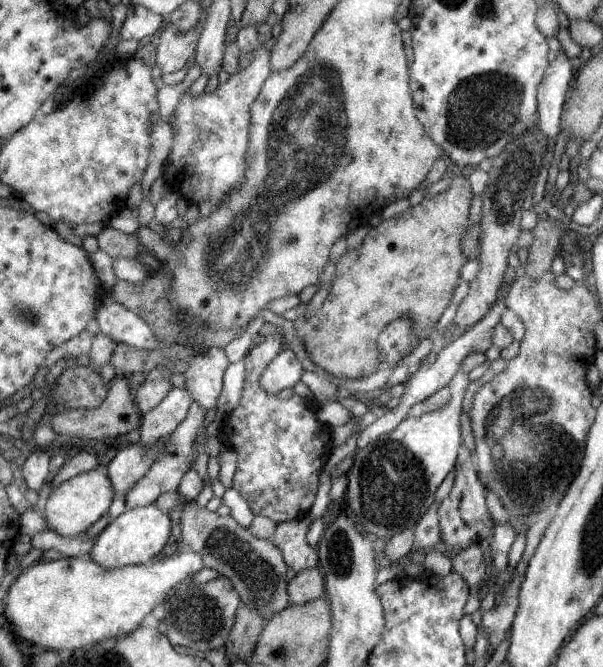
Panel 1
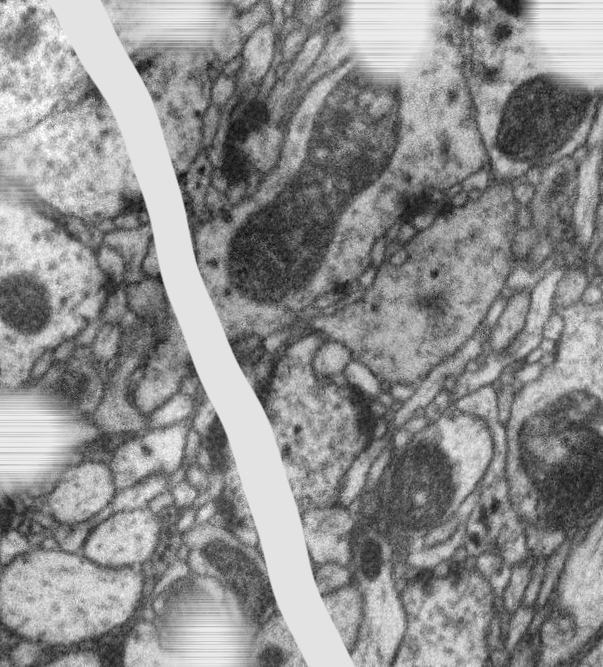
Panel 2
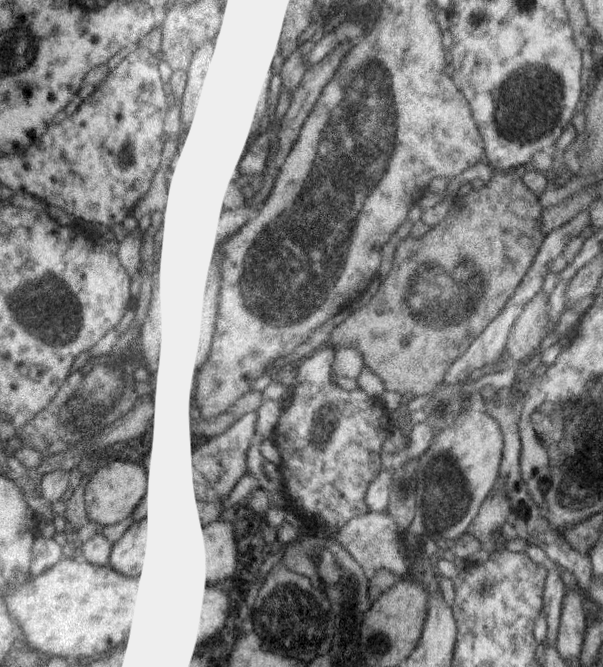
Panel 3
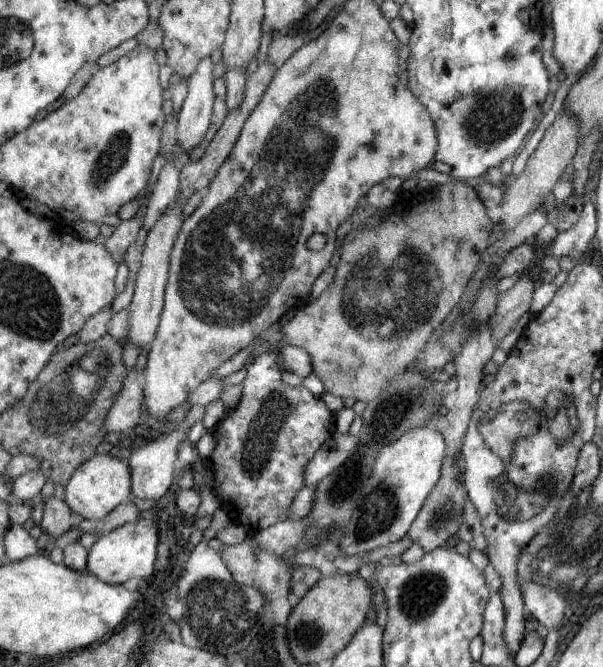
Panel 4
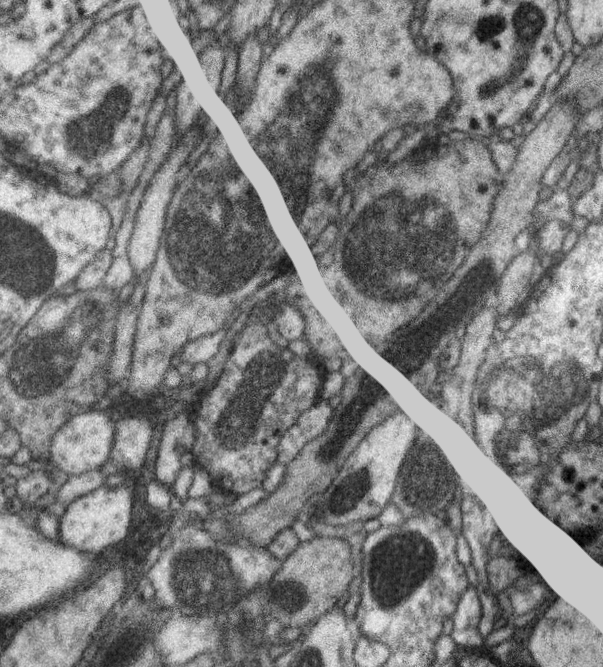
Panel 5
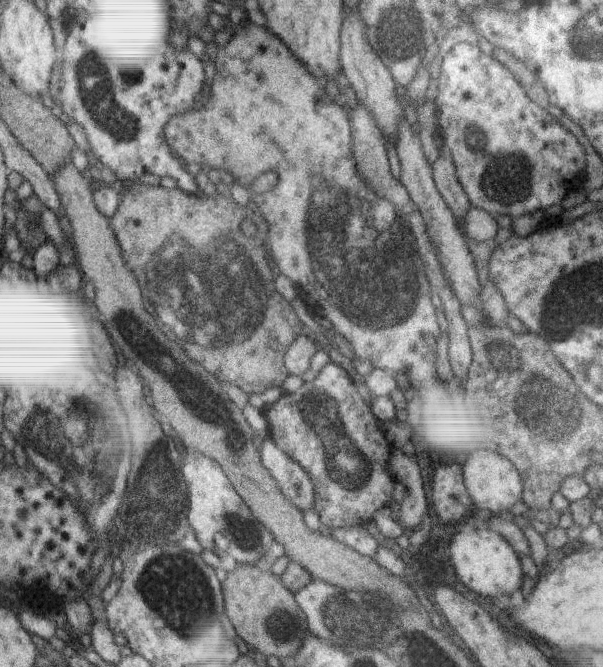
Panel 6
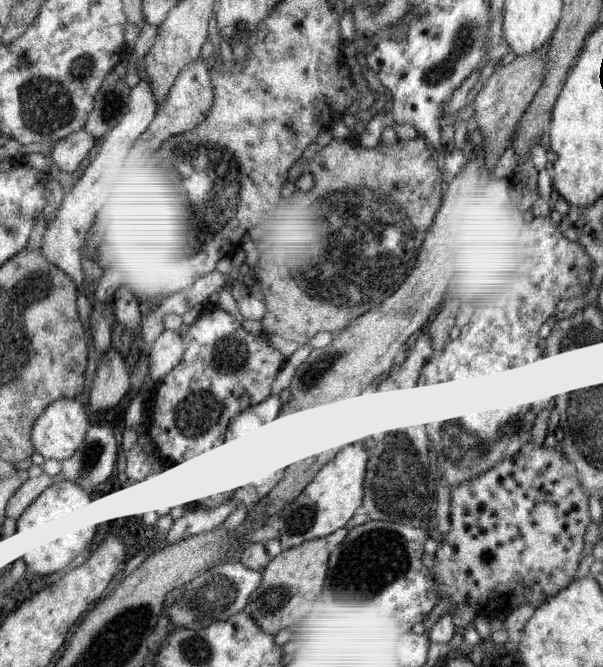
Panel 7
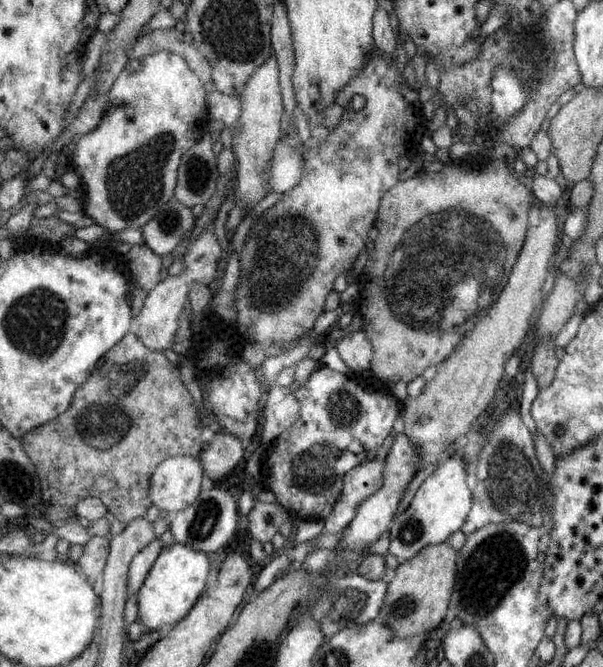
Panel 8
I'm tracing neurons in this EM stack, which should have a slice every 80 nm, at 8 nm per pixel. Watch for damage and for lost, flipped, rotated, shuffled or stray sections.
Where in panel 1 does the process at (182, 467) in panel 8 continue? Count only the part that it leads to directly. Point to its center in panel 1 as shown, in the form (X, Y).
(72, 508)

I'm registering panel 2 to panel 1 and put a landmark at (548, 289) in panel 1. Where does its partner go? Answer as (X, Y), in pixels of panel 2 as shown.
(583, 302)

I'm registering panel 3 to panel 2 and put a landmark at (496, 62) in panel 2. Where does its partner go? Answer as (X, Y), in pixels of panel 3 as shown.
(475, 53)

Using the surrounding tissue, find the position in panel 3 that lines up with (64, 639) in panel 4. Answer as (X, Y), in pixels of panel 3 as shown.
(88, 640)

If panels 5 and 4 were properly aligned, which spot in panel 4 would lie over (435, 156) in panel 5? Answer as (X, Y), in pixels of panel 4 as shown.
(424, 200)

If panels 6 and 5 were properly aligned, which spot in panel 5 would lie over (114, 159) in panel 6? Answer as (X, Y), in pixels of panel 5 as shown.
(502, 117)

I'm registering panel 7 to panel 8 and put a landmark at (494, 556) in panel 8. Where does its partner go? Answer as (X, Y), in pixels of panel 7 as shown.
(374, 550)

